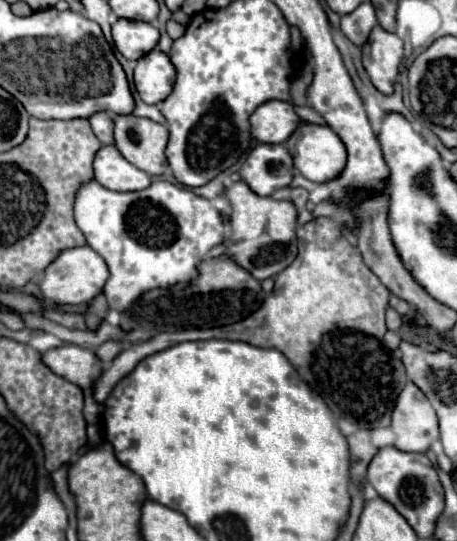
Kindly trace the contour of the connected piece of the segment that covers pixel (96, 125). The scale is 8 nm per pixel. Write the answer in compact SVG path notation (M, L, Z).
M95 113L89 121L91 121L91 127L93 127L97 139L103 145L113 145L113 115L109 115L109 113Z

